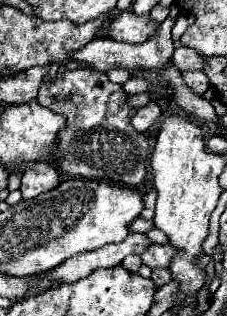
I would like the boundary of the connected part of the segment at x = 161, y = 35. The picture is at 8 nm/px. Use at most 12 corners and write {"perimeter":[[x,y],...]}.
{"perimeter":[[175,18],[143,44],[95,38],[71,60],[97,72],[163,68],[173,56]]}

